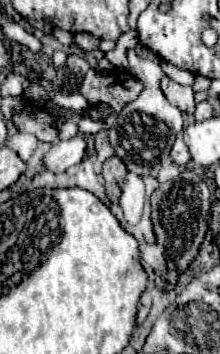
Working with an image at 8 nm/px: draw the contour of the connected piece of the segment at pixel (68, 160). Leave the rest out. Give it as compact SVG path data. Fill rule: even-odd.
M80 136L54 142L52 148L48 150L48 154L44 156L44 166L50 172L60 174L60 172L68 170L70 166L78 164L84 158L84 152L86 152L86 142Z

